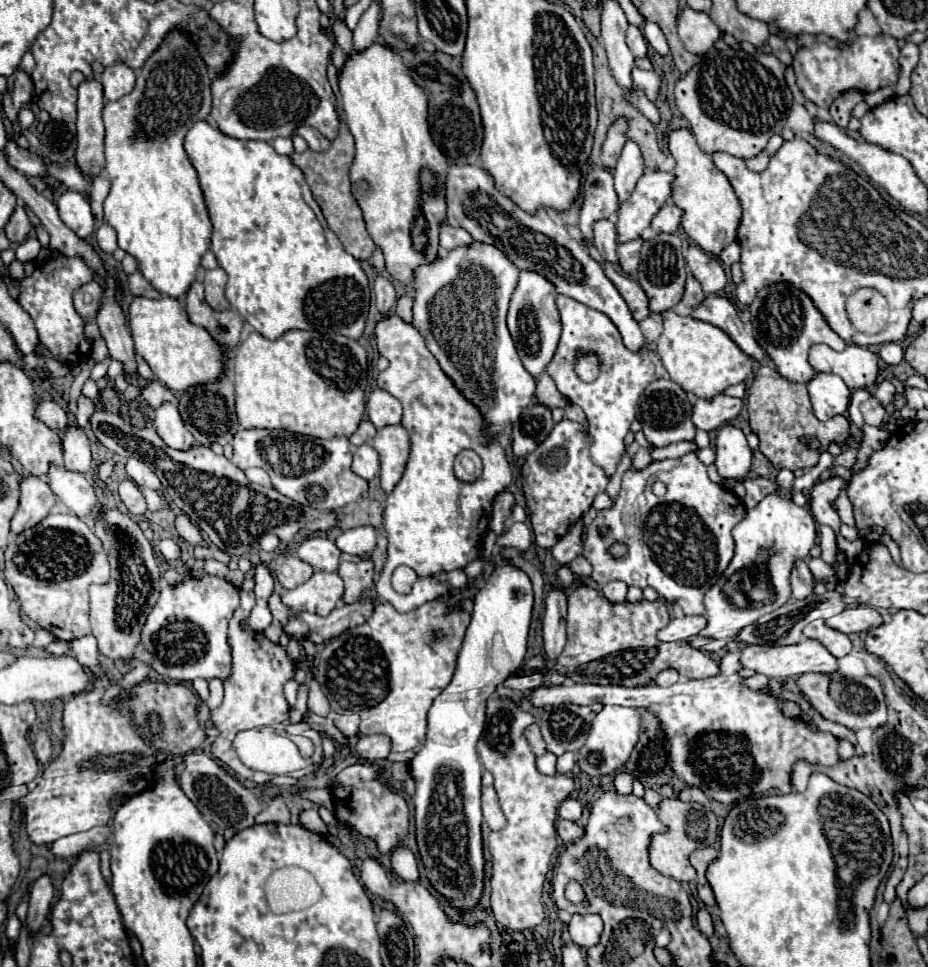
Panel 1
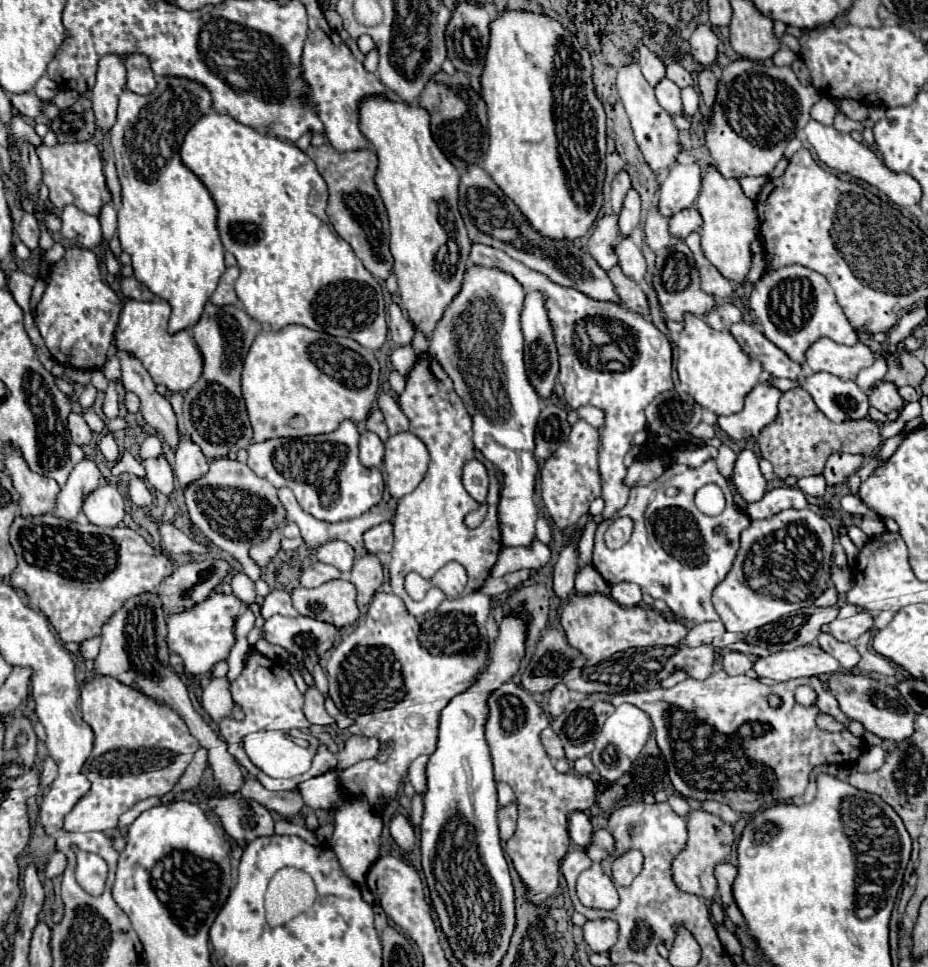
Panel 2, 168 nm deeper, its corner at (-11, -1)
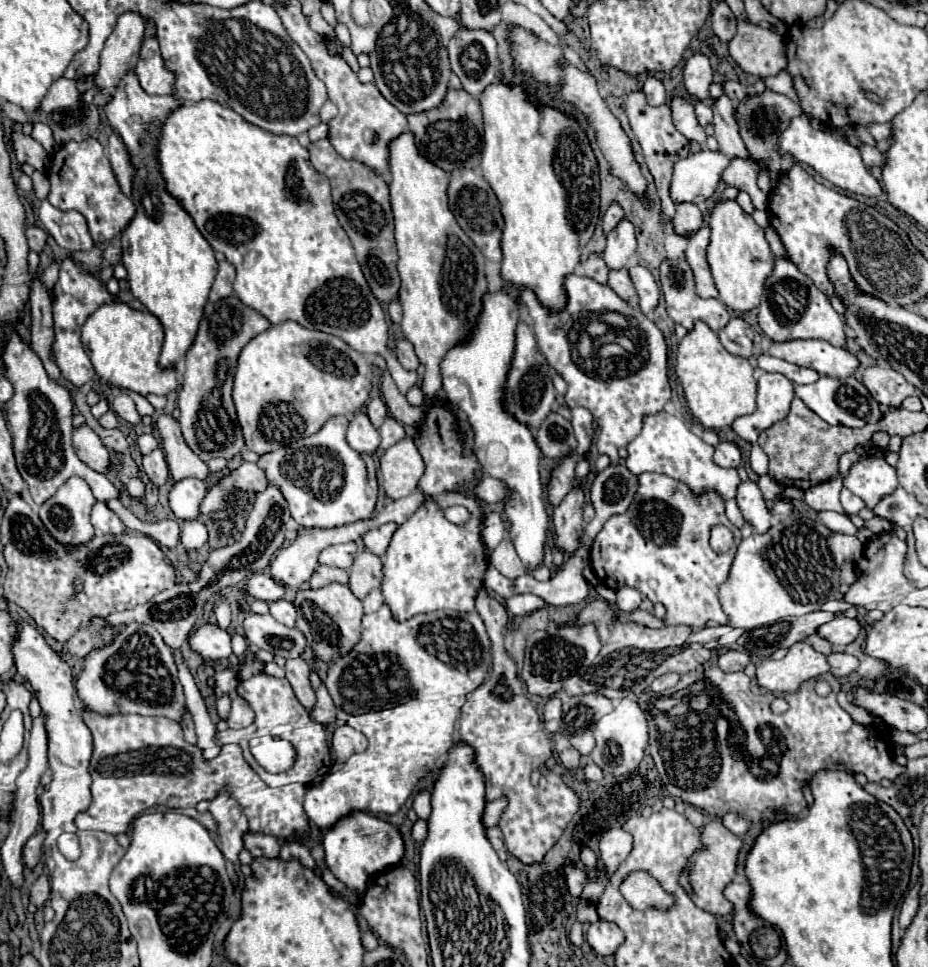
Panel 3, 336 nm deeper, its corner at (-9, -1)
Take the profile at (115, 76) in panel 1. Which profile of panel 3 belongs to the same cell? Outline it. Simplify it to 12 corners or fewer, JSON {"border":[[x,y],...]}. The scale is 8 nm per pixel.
{"border":[[146,37],[136,65],[150,95],[174,95],[174,73],[166,69],[156,37]]}

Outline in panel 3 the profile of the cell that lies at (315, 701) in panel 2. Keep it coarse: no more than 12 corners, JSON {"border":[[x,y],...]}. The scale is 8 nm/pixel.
{"border":[[302,657],[284,665],[292,691],[306,709],[314,707],[308,663]]}

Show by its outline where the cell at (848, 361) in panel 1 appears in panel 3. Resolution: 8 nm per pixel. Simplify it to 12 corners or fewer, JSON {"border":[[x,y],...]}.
{"border":[[820,339],[772,341],[768,355],[836,379],[854,353]]}

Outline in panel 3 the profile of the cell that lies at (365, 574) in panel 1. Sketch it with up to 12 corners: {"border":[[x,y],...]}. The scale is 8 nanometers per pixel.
{"border":[[370,551],[356,555],[350,591],[364,599],[382,583],[382,561]]}

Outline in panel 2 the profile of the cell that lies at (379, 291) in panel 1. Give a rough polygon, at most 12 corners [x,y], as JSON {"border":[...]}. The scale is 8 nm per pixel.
{"border":[[398,303],[388,307],[388,329],[396,345],[410,345],[414,329]]}

